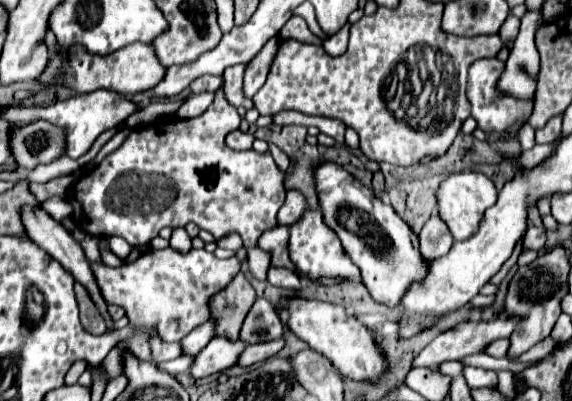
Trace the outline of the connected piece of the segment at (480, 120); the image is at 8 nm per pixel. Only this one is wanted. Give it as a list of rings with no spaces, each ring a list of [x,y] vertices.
[[[481,58],[469,66],[469,86],[467,96],[471,104],[471,116],[477,120],[477,128],[485,134],[489,132],[503,132],[517,122],[527,122],[529,112],[533,112],[533,100],[517,100],[497,88],[497,80],[505,70],[505,62],[499,58]]]

